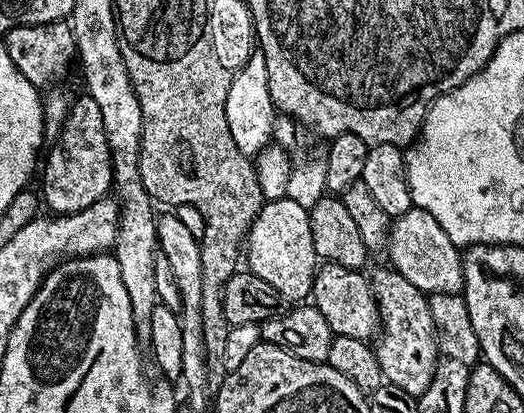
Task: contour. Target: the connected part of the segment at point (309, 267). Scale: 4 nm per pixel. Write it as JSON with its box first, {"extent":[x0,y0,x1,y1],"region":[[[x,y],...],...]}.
{"extent":[245,198,317,302],"region":[[[286,198],[268,200],[245,235],[245,264],[257,278],[265,278],[273,290],[277,290],[289,302],[303,302],[311,295],[311,287],[317,271],[317,257],[313,246],[313,230],[309,226],[308,209]]]}

